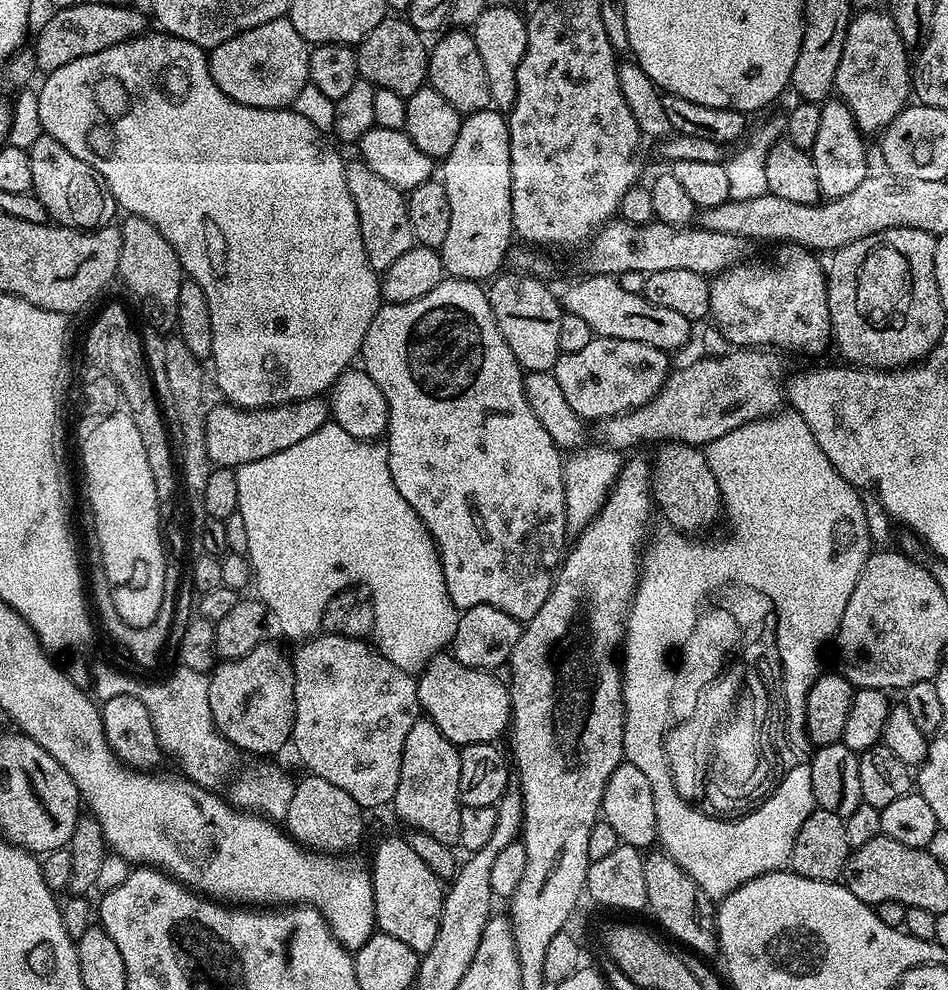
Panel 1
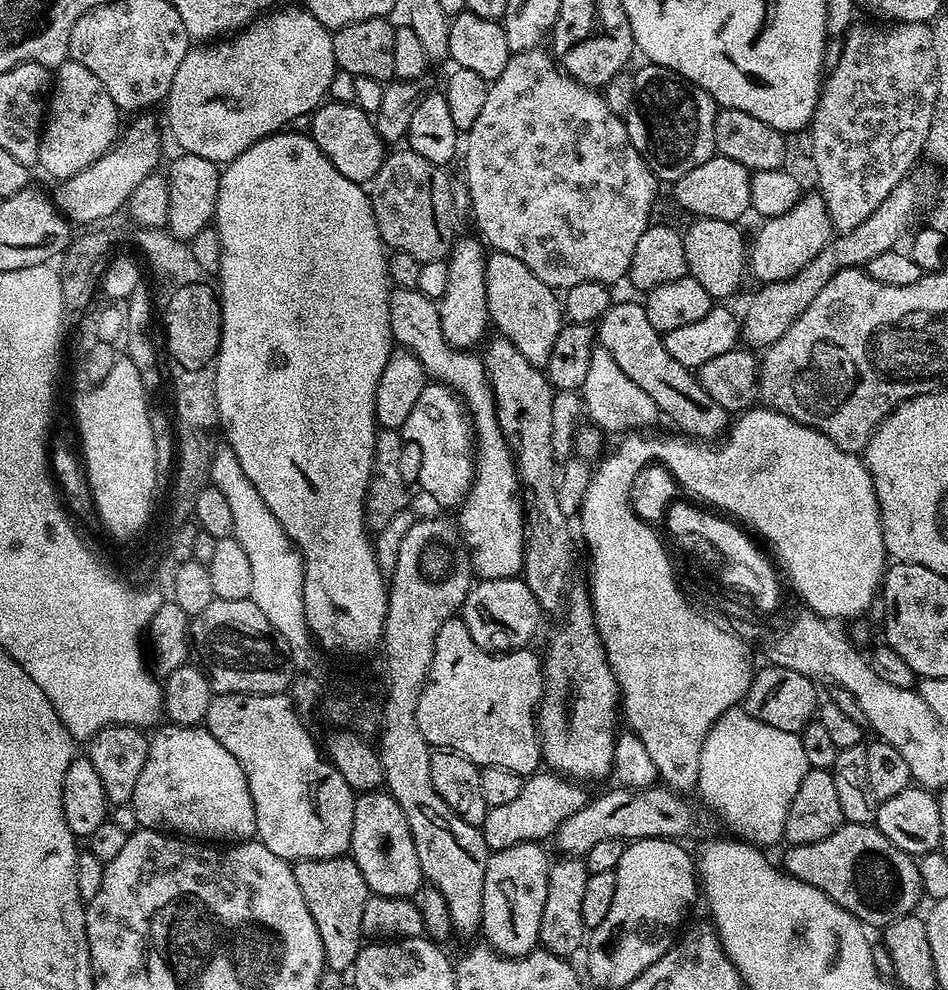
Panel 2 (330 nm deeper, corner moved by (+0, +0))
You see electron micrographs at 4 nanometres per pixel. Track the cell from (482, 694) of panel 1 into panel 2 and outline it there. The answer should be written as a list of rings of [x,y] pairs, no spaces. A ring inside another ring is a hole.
[[[453,618],[445,622],[434,638],[434,658],[430,662],[428,681],[424,683],[422,698],[418,702],[418,730],[433,749],[462,754],[480,768],[502,766],[514,770],[525,778],[541,767],[538,751],[538,709],[544,697],[542,660],[532,650],[517,650],[503,654],[487,652],[470,638],[463,619]]]

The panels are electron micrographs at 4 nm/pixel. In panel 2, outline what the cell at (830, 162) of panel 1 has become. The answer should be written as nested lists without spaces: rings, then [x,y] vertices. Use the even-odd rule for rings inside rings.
[[[805,191],[801,198],[790,210],[784,214],[778,214],[776,217],[765,219],[762,226],[756,232],[756,237],[750,240],[750,272],[760,279],[761,285],[782,282],[786,278],[794,278],[798,270],[802,270],[814,257],[828,245],[829,240],[834,235],[832,219],[826,208],[826,202],[820,196],[819,191]]]

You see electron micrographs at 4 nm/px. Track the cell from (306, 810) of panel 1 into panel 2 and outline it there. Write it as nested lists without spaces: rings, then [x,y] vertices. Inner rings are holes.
[[[345,854],[325,860],[295,861],[292,873],[298,878],[298,890],[302,890],[302,898],[306,898],[314,926],[318,926],[318,935],[322,937],[325,965],[331,971],[333,968],[347,973],[362,947],[362,914],[370,895],[362,870],[358,870],[351,855]]]

